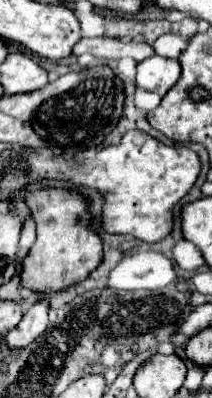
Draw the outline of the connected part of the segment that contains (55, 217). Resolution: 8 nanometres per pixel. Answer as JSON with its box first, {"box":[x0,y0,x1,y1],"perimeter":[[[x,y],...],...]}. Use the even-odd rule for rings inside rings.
{"box":[19,188,103,294],"perimeter":[[[47,188],[29,192],[25,204],[37,224],[37,240],[29,254],[23,258],[23,270],[19,274],[21,286],[37,294],[47,294],[67,290],[69,286],[85,280],[103,258],[103,242],[97,232],[89,228],[85,198],[77,192]]]}

